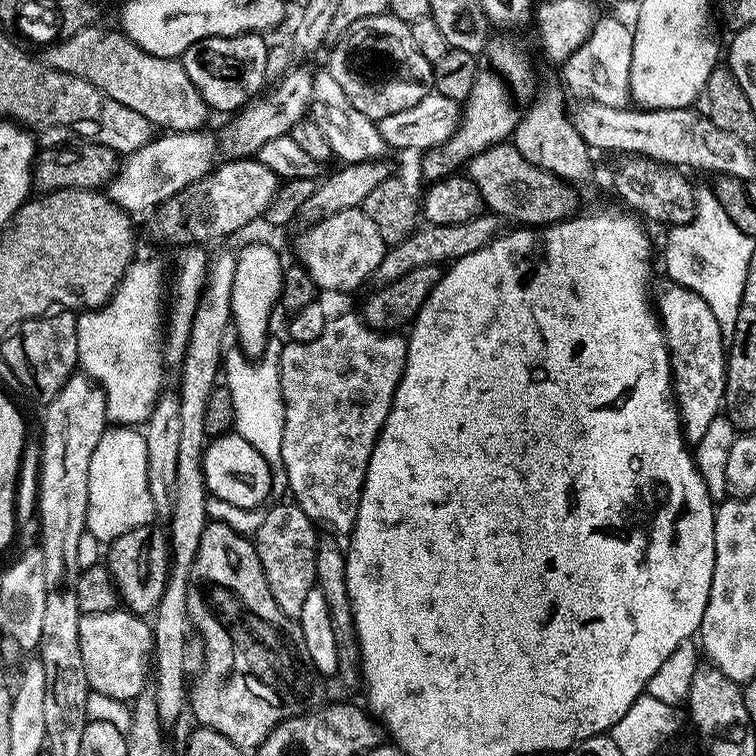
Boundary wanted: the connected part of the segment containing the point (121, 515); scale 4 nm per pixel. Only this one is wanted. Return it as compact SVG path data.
M132 426L105 427L90 458L86 530L102 544L110 544L138 526L153 523L154 501L147 485L147 443L145 433Z

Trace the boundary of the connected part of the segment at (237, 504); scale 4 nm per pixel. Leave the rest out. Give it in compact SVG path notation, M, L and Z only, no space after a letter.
M229 430L222 436L207 441L204 449L203 468L207 491L217 496L221 505L229 508L246 508L256 510L260 503L272 492L272 476L274 469L254 450L254 446L246 444L235 430Z

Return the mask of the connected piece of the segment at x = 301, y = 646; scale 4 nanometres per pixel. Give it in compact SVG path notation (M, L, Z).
M219 518L208 522L202 530L201 541L198 542L197 556L193 560L193 566L189 574L186 606L188 607L191 627L194 632L196 630L195 635L204 649L203 667L195 673L199 682L196 688L194 690L192 688L190 692L190 712L192 708L193 714L196 715L195 723L197 725L218 730L218 734L226 734L226 738L230 738L230 742L237 744L241 750L248 750L248 748L249 750L255 750L271 734L272 729L278 727L282 721L290 719L291 716L300 716L304 712L311 712L325 703L325 681L316 671L314 662L310 662L310 654L306 650L306 642L302 638L299 623L293 617L282 614L282 610L278 610L278 602L274 602L274 594L270 594L270 586L266 586L266 574L262 570L262 562L256 553L255 543L245 533L226 526Z

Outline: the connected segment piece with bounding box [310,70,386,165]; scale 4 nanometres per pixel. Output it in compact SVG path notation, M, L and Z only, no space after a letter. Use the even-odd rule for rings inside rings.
M317 71L312 77L312 107L310 118L322 130L326 142L330 142L333 157L347 164L379 161L386 152L386 145L377 121L371 120L362 110L354 110L350 98L346 98L342 86L326 71Z

